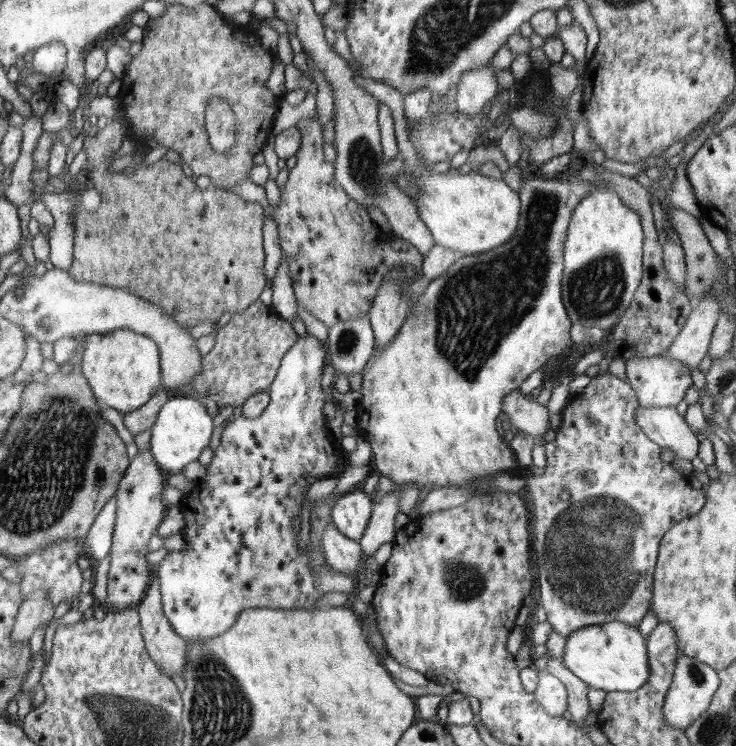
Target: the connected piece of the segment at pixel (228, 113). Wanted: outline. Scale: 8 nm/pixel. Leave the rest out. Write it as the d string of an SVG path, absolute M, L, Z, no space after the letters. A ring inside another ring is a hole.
M211 98L205 110L205 128L209 134L211 148L215 152L227 152L235 144L235 118L229 104L221 98Z

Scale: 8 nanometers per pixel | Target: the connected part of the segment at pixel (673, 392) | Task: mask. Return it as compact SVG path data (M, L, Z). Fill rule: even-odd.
M645 356L645 358L631 358L625 362L625 374L627 374L627 384L631 386L633 394L637 396L637 402L639 406L657 406L657 408L663 408L663 406L671 406L675 408L683 398L685 398L685 392L693 386L691 382L691 376L689 376L691 368L685 366L683 362L675 360L675 358L667 358L667 356Z

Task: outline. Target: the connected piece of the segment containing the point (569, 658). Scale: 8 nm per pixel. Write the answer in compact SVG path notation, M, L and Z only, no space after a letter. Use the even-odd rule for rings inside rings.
M607 622L601 626L585 626L567 636L563 648L565 668L579 678L589 690L603 690L605 694L635 694L641 692L649 678L647 648L641 632L625 622Z

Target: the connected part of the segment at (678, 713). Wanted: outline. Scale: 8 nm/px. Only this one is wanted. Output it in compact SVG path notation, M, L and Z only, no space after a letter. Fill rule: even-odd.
M677 658L675 662L675 670L673 670L673 678L671 678L671 686L667 688L667 694L663 698L663 710L661 714L665 716L667 724L677 728L677 730L687 730L711 704L715 690L719 688L719 676L713 668L707 668L705 664L693 660L693 658Z

